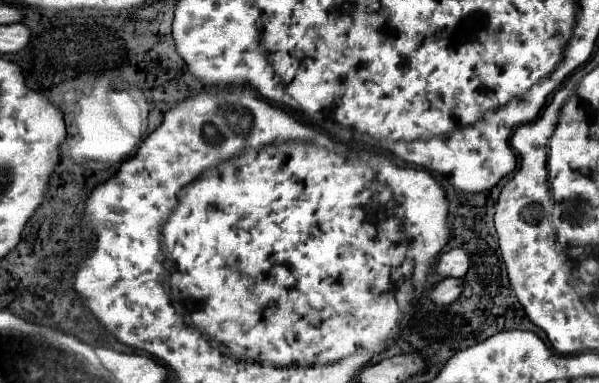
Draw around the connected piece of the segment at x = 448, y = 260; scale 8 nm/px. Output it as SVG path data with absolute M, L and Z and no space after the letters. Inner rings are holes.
M454 248L448 252L442 252L436 264L436 272L442 278L462 278L470 268L470 258L466 250Z

